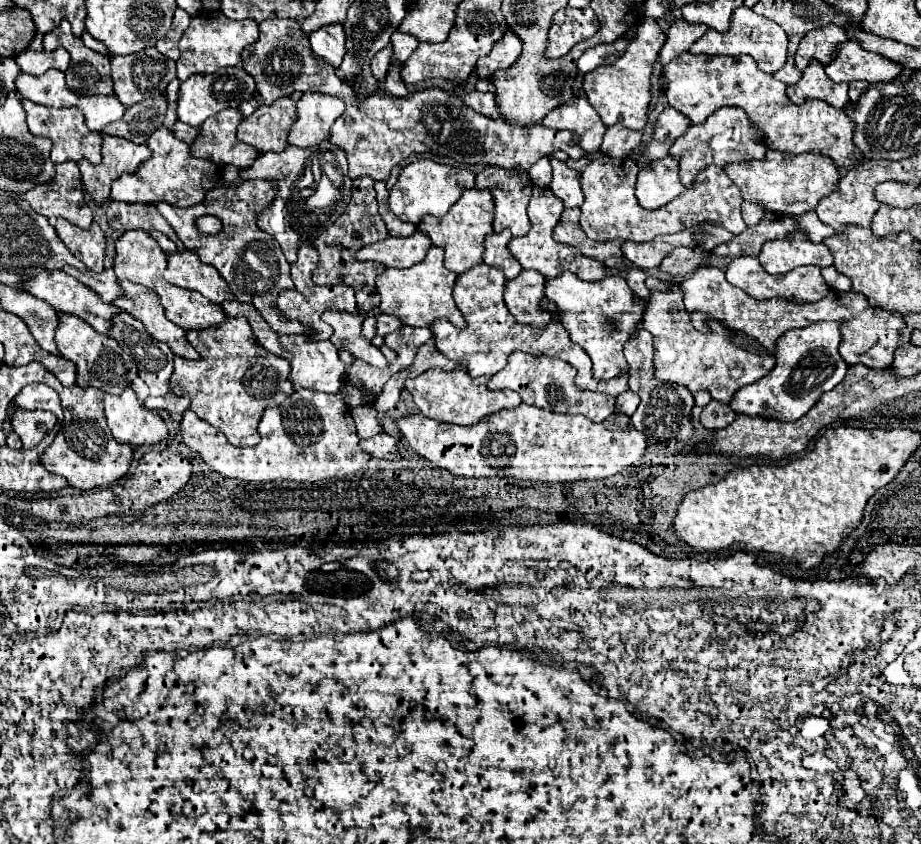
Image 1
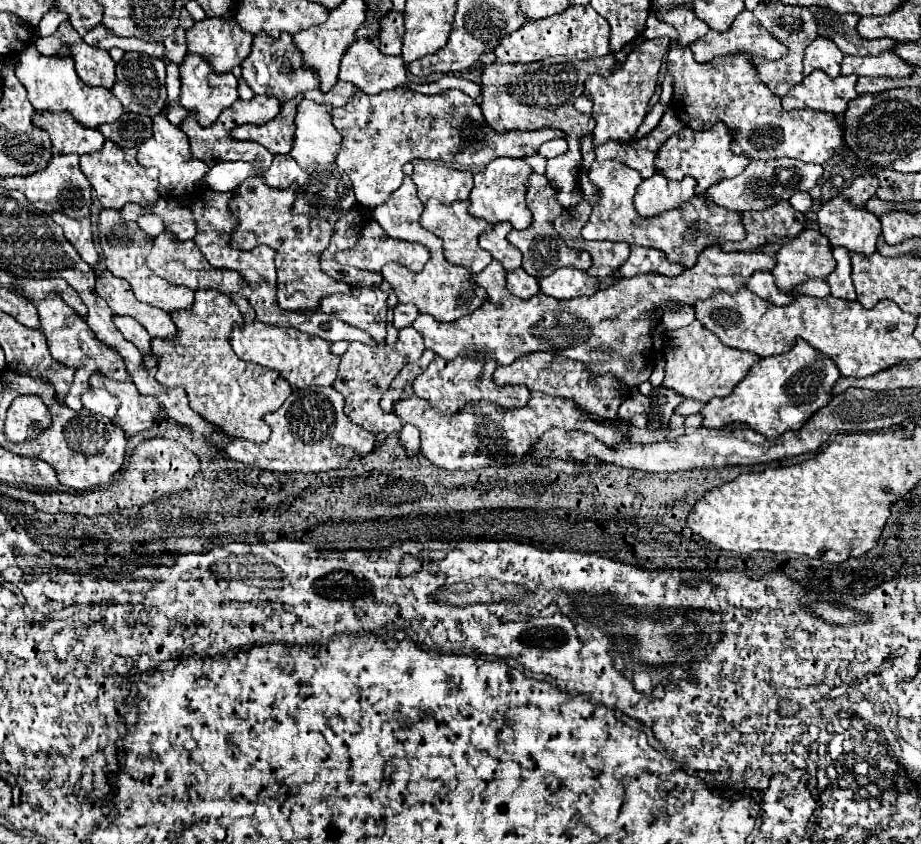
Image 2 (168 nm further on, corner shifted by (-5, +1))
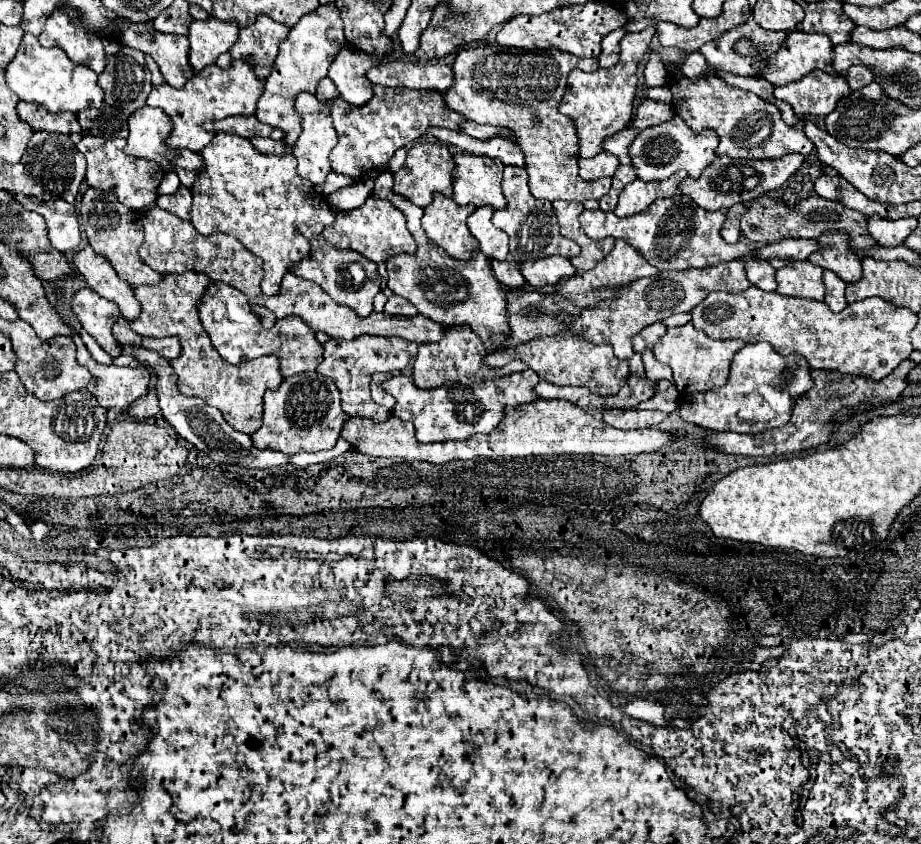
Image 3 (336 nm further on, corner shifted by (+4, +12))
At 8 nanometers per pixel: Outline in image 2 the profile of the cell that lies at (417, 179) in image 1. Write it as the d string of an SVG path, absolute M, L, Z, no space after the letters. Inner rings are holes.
M416 164L412 180L418 188L418 198L426 204L428 198L438 198L444 204L468 200L472 190L472 174L442 164Z

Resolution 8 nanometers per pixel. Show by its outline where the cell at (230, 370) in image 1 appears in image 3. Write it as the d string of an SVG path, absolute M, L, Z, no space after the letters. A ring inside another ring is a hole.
M193 271L165 275L161 285L135 285L133 289L137 291L137 299L141 303L141 317L131 321L131 325L133 331L143 337L179 337L181 355L169 361L179 377L179 391L187 397L201 397L207 405L217 407L233 429L251 435L261 427L263 393L267 389L277 389L283 381L279 373L279 361L273 355L263 355L239 365L231 365L221 359L199 321L199 301L209 285L213 285L209 277Z

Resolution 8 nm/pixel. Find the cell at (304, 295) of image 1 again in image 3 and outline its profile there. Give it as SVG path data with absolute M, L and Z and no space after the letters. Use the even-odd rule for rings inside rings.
M217 133L215 141L207 145L203 151L203 161L205 161L205 173L197 179L197 185L193 185L193 209L191 209L191 223L201 235L211 235L211 233L227 233L233 235L235 239L241 241L245 249L255 253L257 257L263 259L263 269L265 277L261 281L261 291L263 295L271 297L279 291L281 279L285 273L291 273L295 265L299 265L303 259L311 255L307 239L301 235L297 229L299 225L323 225L331 227L335 221L335 213L329 209L327 201L313 191L313 185L307 179L301 179L297 175L297 161L291 153L277 157L277 155L263 155L253 149L249 139L237 137L237 135L227 135L227 133Z

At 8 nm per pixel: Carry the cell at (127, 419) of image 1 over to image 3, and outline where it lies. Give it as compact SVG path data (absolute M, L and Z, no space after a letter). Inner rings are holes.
M74 331L71 338L76 345L76 360L77 362L89 369L91 375L97 379L97 383L87 385L87 389L97 397L99 405L107 411L107 409L115 409L117 413L123 413L131 407L133 401L141 399L147 395L149 391L149 381L151 381L151 371L145 367L115 367L115 365L101 365L97 363L88 352L85 343L83 343L79 334Z

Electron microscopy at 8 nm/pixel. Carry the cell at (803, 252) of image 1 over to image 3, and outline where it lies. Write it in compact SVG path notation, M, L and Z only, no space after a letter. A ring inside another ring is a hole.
M791 261L785 267L777 269L777 293L805 297L805 299L823 299L825 285L821 281L823 269L809 261Z

